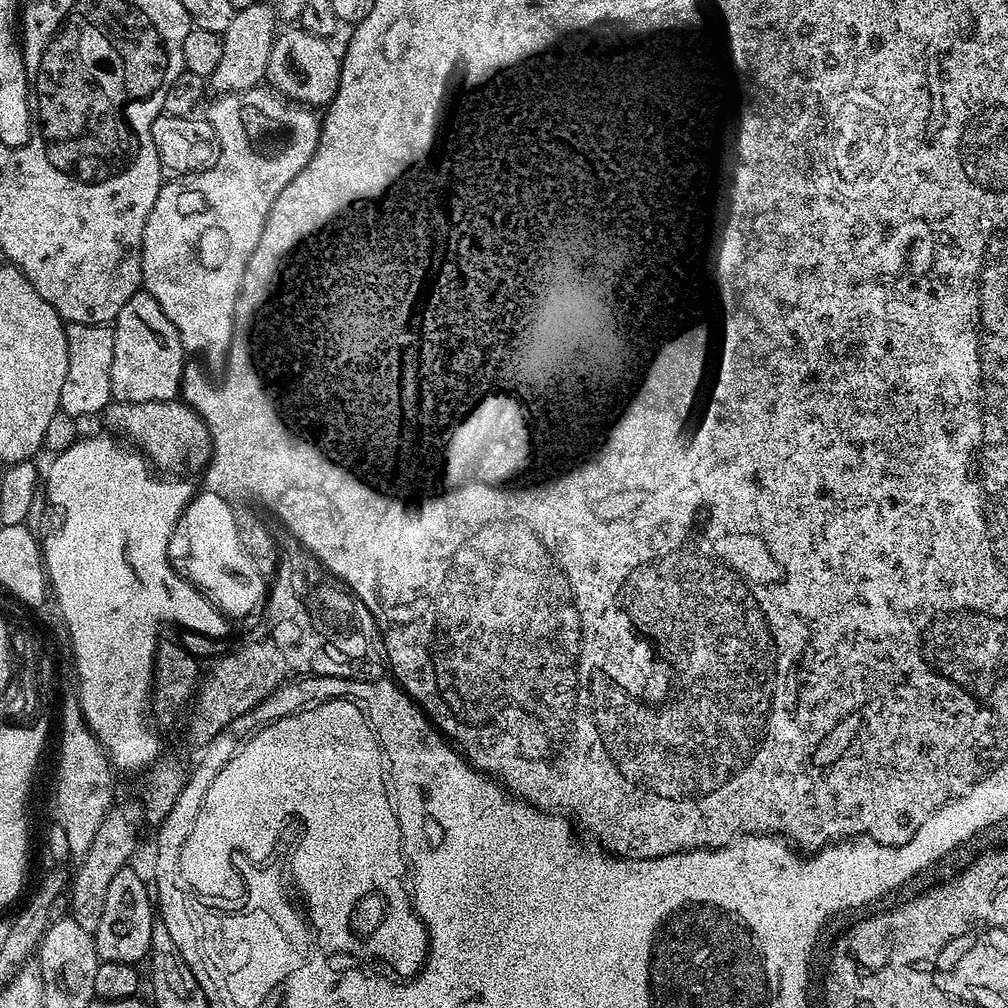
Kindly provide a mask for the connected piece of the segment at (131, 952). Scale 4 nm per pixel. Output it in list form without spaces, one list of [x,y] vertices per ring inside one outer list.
[[[125,866],[114,874],[110,887],[106,890],[106,902],[102,906],[102,922],[98,922],[98,930],[94,934],[97,954],[104,962],[139,965],[151,950],[150,930],[154,919],[154,900],[150,888],[132,869]]]

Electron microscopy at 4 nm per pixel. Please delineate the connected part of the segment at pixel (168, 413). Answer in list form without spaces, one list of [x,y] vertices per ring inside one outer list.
[[[179,399],[133,404],[113,402],[104,409],[102,419],[113,428],[111,429],[113,433],[121,432],[116,434],[135,445],[164,474],[175,473],[172,471],[182,467],[187,456],[207,457],[210,452],[208,427],[204,424],[204,420]]]

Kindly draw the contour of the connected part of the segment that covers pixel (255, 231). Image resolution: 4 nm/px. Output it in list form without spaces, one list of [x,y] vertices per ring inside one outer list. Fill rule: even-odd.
[[[257,86],[241,92],[225,92],[217,95],[215,99],[216,101],[209,106],[206,116],[207,119],[213,122],[224,120],[224,128],[222,124],[219,129],[220,157],[218,162],[210,170],[197,172],[195,176],[187,178],[173,179],[173,184],[165,183],[161,187],[158,198],[154,202],[154,208],[150,210],[150,218],[146,218],[146,226],[142,230],[142,242],[140,243],[143,291],[152,295],[154,302],[158,302],[158,306],[162,306],[162,314],[166,314],[166,318],[170,318],[170,322],[174,322],[184,351],[188,354],[204,352],[211,344],[227,346],[232,343],[232,323],[236,313],[236,299],[240,293],[242,278],[246,274],[246,266],[250,262],[250,254],[254,254],[254,246],[258,246],[258,238],[262,238],[262,230],[266,226],[266,218],[270,214],[278,194],[282,194],[282,190],[286,190],[286,186],[299,174],[302,166],[306,166],[306,162],[310,162],[320,137],[321,117],[319,115],[315,116],[312,113],[315,111],[311,107],[298,104],[295,100],[288,99],[287,96],[281,96],[279,92],[271,87]]]

